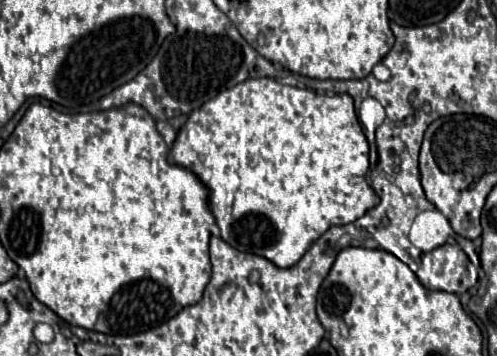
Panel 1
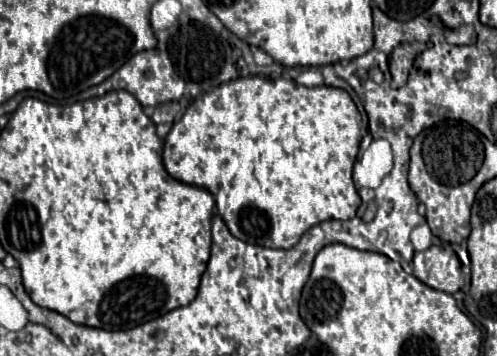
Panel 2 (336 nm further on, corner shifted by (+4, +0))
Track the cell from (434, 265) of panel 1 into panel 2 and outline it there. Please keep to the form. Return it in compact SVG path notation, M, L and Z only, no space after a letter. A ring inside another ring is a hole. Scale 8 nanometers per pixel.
M432 245L426 251L414 253L414 275L432 289L456 293L465 285L464 273L470 268L462 265L451 245Z

